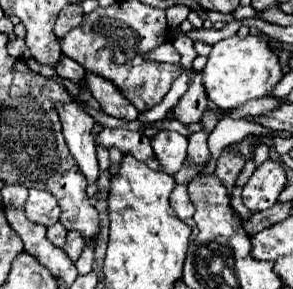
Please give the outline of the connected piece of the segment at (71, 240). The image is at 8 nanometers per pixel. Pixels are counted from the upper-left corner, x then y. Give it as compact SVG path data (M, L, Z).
M71 230L69 234L67 234L67 242L65 242L65 252L67 252L67 256L75 262L77 258L79 258L79 254L81 254L81 250L83 250L83 236L81 234L75 234L75 230Z

